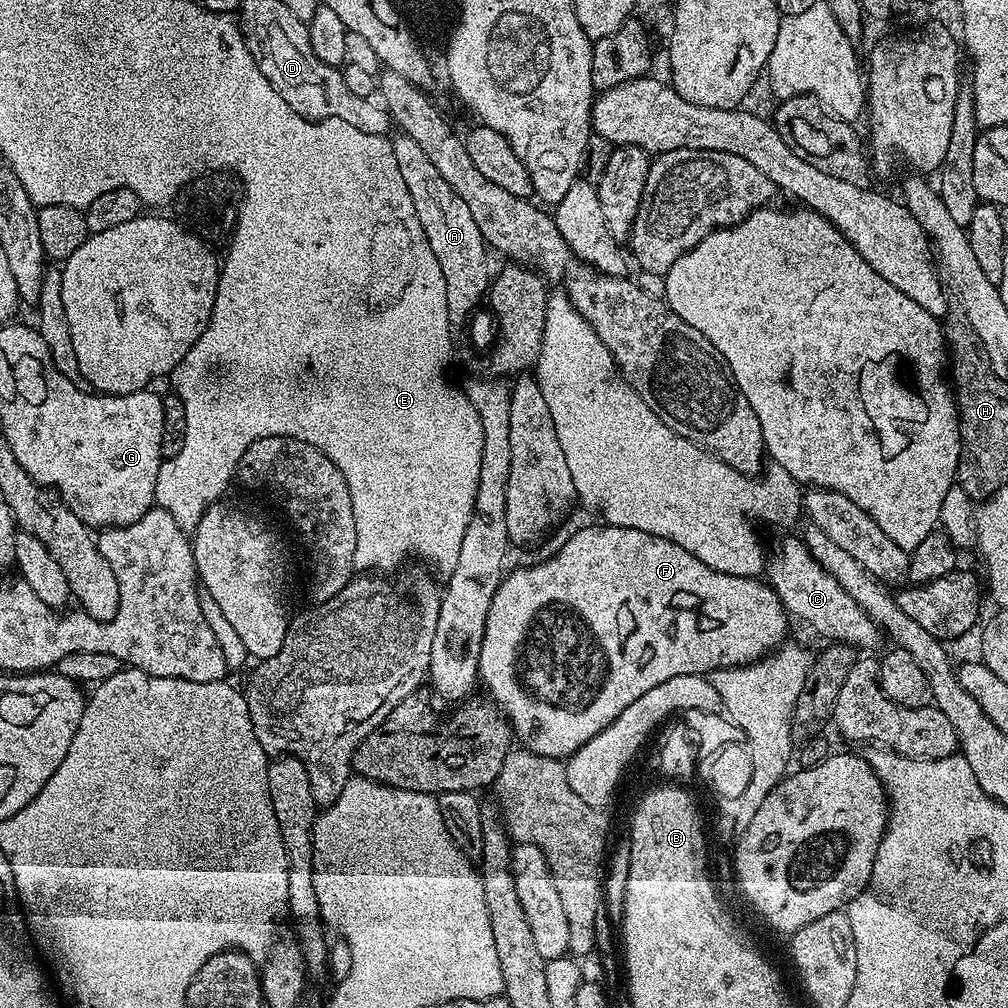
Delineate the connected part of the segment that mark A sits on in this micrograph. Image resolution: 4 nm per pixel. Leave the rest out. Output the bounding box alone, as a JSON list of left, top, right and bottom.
[391,134,490,317]

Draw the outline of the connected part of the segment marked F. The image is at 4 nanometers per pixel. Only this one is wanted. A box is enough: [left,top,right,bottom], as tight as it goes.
[479,522,790,761]

